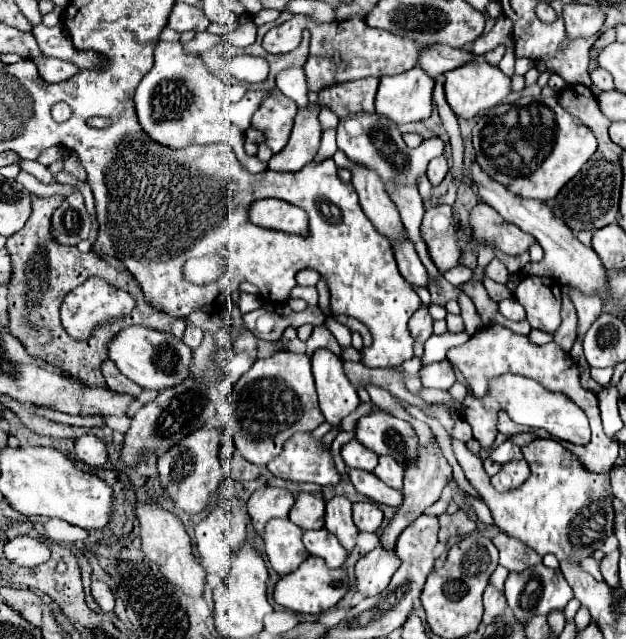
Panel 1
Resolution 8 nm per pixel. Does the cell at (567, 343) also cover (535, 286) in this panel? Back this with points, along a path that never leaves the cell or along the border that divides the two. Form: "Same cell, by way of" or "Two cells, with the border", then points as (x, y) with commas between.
Two cells, with the border (552, 334), (556, 332), (556, 330), (561, 326), (560, 308), (562, 305), (562, 294), (564, 292)

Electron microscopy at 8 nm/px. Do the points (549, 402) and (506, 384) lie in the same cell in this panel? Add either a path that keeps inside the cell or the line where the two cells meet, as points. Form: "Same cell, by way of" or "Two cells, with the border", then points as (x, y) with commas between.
Same cell, by way of (526, 403)

